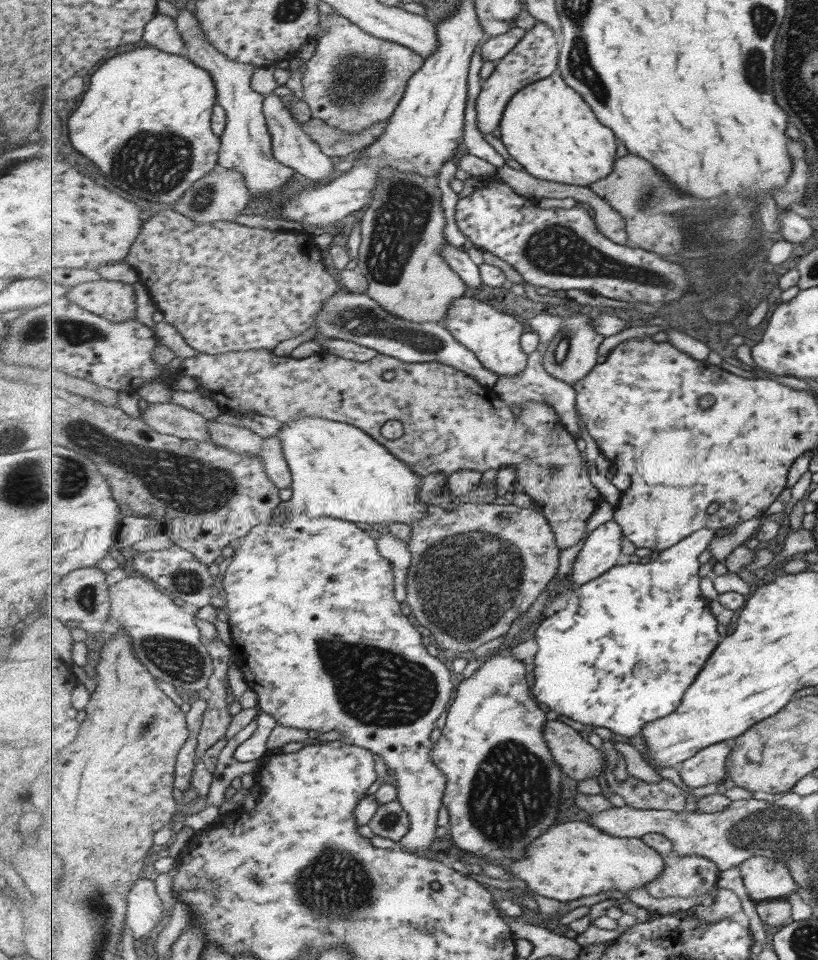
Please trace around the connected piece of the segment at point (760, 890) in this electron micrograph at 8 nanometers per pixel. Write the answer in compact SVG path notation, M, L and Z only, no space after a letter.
M752 856L740 867L746 889L755 902L786 898L800 889L790 868L776 858Z

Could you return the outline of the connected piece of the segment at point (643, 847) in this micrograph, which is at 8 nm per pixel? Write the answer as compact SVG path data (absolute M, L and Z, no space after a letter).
M567 821L551 828L537 844L528 852L529 856L523 862L513 864L507 868L508 872L515 874L514 878L524 880L528 884L527 890L547 898L554 898L560 902L569 902L585 896L595 896L609 890L619 890L629 896L633 890L648 886L656 878L664 874L664 856L652 846L647 846L641 838L623 838L606 833L603 829L587 821Z

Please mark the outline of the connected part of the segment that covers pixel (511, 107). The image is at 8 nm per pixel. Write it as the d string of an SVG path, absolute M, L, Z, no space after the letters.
M553 74L549 78L529 85L513 96L505 109L501 121L501 141L510 156L516 160L529 174L561 184L590 187L608 178L616 170L617 135L609 125L603 124L592 105L585 102L577 90L573 89L561 74Z

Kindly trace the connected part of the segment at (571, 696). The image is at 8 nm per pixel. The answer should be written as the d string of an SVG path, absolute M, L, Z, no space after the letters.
M704 528L694 532L679 544L660 551L654 561L650 561L647 564L631 564L625 561L615 568L611 568L609 572L594 578L591 582L577 587L567 601L567 606L558 610L554 615L545 618L535 630L535 639L538 642L539 650L533 660L533 673L536 679L533 687L533 696L536 696L543 706L557 714L563 714L577 722L589 724L593 727L607 727L622 739L629 736L639 736L639 734L642 734L644 726L648 726L650 722L665 718L676 712L676 709L682 703L683 696L691 688L691 684L697 680L697 674L703 670L705 662L709 660L709 656L715 652L719 642L722 641L721 634L717 630L719 628L719 620L713 616L713 612L709 608L709 602L705 600L703 590L699 586L701 584L699 577L699 568L701 568L700 556L708 550L709 543L715 536L717 536L717 530Z

